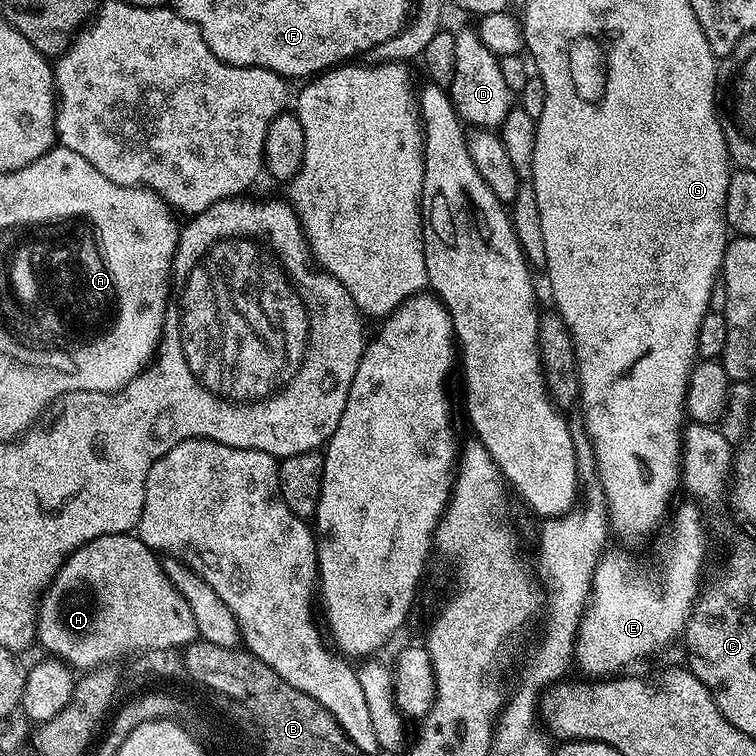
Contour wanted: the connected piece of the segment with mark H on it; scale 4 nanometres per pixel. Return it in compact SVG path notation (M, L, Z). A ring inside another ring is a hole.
M110 534L102 538L94 538L89 544L82 545L73 555L65 559L64 564L58 570L58 574L53 578L51 584L44 589L44 594L40 598L38 611L36 613L36 640L45 648L49 657L63 660L69 668L73 670L97 670L105 666L112 666L115 660L120 660L123 656L132 656L135 652L144 652L140 654L151 654L158 650L167 648L183 649L185 646L193 643L197 639L196 627L194 626L194 614L190 614L190 606L186 606L186 598L174 590L170 578L166 578L164 565L161 557L147 548L141 542L140 537L135 534Z

